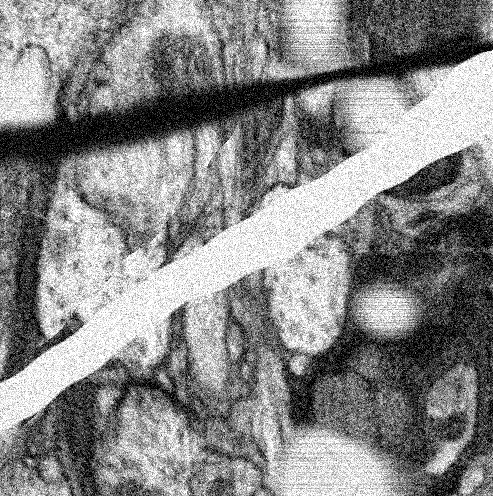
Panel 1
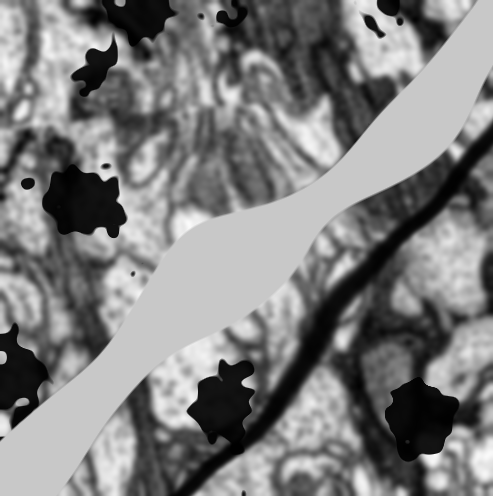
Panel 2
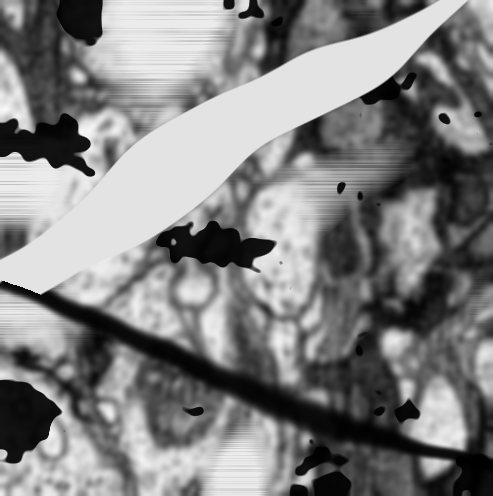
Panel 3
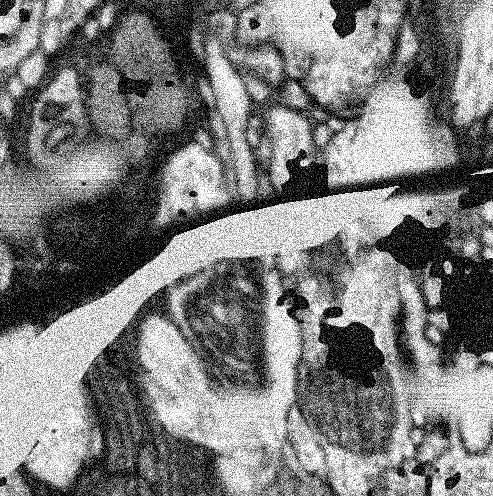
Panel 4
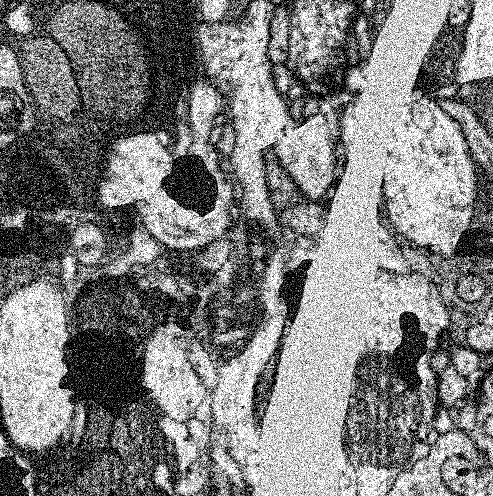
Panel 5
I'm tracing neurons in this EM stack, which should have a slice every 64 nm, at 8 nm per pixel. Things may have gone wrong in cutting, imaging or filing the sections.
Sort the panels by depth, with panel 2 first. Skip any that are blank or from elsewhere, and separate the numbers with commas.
2, 3, 1, 4, 5

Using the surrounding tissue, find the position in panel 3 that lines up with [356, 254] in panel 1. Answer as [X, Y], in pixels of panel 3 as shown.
[325, 280]

